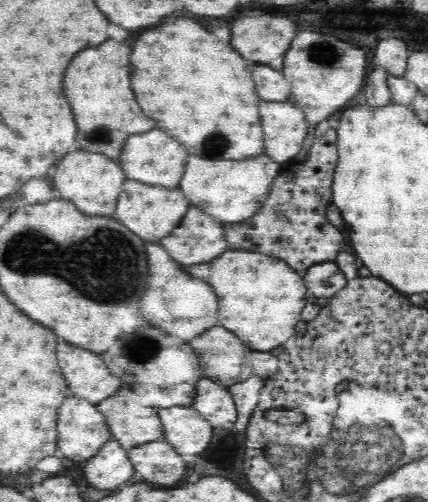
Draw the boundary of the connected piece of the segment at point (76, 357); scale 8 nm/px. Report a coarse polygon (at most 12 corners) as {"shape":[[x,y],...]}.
{"shape":[[59,341],[71,393],[93,405],[122,385],[93,351]]}

